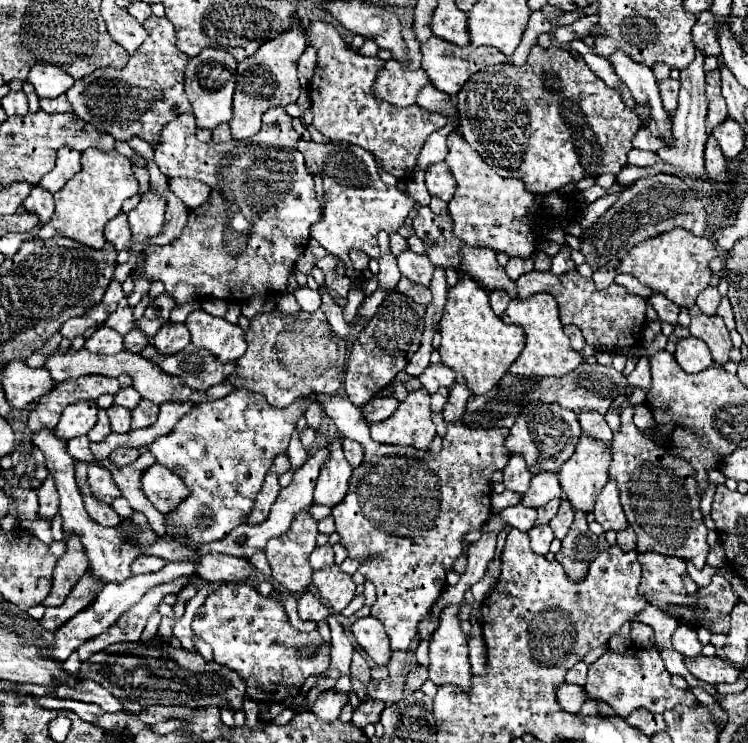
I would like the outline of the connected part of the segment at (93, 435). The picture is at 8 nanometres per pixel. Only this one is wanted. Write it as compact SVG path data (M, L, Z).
M100 408L100 410L98 410L98 420L96 420L94 428L88 432L88 438L90 438L90 442L100 442L100 440L104 440L110 432L112 432L112 430L110 430L108 414L106 414L104 408Z

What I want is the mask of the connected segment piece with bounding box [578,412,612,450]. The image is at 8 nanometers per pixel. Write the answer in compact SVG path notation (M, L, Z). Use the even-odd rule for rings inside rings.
M582 412L582 414L578 416L578 420L580 420L582 432L584 432L586 436L596 438L596 440L602 442L608 450L612 450L612 430L610 430L610 426L606 424L606 420L604 420L602 414Z

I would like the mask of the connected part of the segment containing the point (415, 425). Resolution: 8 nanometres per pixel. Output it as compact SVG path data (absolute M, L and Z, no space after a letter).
M424 388L414 390L400 402L398 410L390 418L372 424L372 440L380 444L400 444L428 450L432 438L436 436L430 416L430 394Z

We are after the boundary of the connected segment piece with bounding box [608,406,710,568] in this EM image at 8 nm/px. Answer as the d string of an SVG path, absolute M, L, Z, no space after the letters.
M626 406L620 418L622 426L614 432L614 460L608 474L618 482L622 508L638 536L636 550L692 560L696 568L704 568L710 550L706 542L708 528L700 514L700 496L696 492L692 466L644 438L632 422L632 408Z

